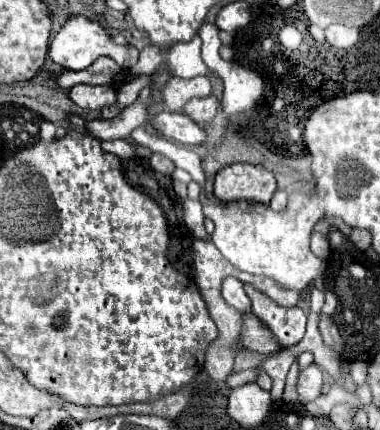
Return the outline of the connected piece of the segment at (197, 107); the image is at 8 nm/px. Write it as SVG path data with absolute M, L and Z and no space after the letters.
M209 95L205 99L191 99L187 101L187 105L183 107L183 111L197 123L209 123L215 113L217 113L217 107L219 107L219 101L215 95Z

